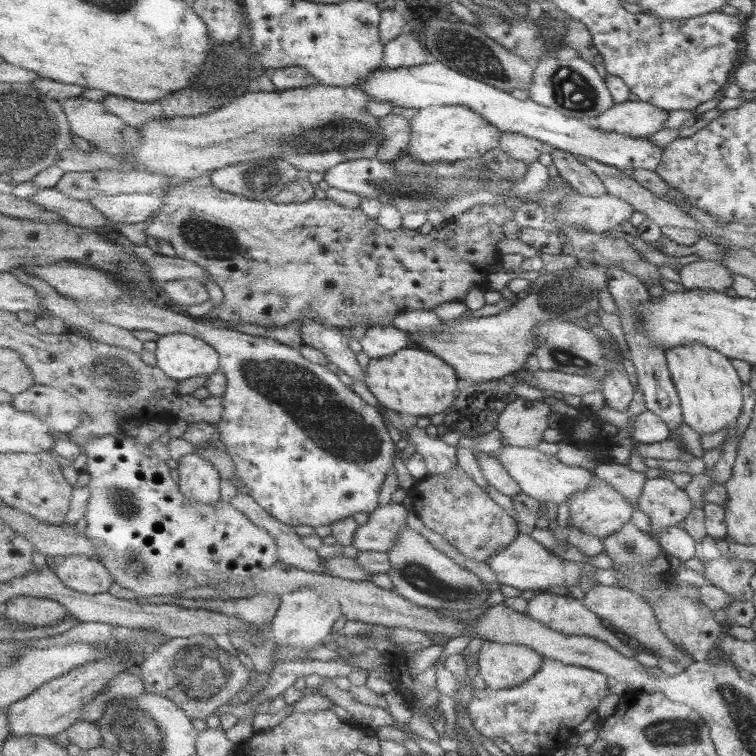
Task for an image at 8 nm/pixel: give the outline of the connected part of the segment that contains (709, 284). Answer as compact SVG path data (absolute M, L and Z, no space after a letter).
M698 260L684 265L679 273L686 289L725 293L732 286L733 273L720 261Z

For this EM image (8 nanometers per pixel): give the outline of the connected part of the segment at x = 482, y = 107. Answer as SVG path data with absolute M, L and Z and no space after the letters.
M440 61L401 69L384 66L368 78L363 78L363 82L358 84L358 87L368 91L373 96L373 100L390 101L395 106L404 108L420 110L430 106L466 105L479 112L478 114L484 116L492 126L496 126L503 132L518 133L538 139L553 148L591 158L626 172L633 168L655 171L663 158L663 148L650 143L645 137L601 131L590 121L565 116L561 111L542 106L541 103L534 102L530 98L518 100L510 92L472 78Z

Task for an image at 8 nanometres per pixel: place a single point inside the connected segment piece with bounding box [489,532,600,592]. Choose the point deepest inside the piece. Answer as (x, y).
(527, 565)

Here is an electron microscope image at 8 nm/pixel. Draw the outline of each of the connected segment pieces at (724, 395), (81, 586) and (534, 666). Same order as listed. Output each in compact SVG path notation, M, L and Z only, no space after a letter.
M698 342L674 346L665 351L665 360L676 388L683 421L700 436L722 428L736 428L736 418L742 410L742 384L730 360Z
M88 555L67 556L56 571L70 588L87 594L110 593L116 583L109 567Z
M486 640L478 656L480 672L496 690L522 685L540 669L544 660L532 647Z

